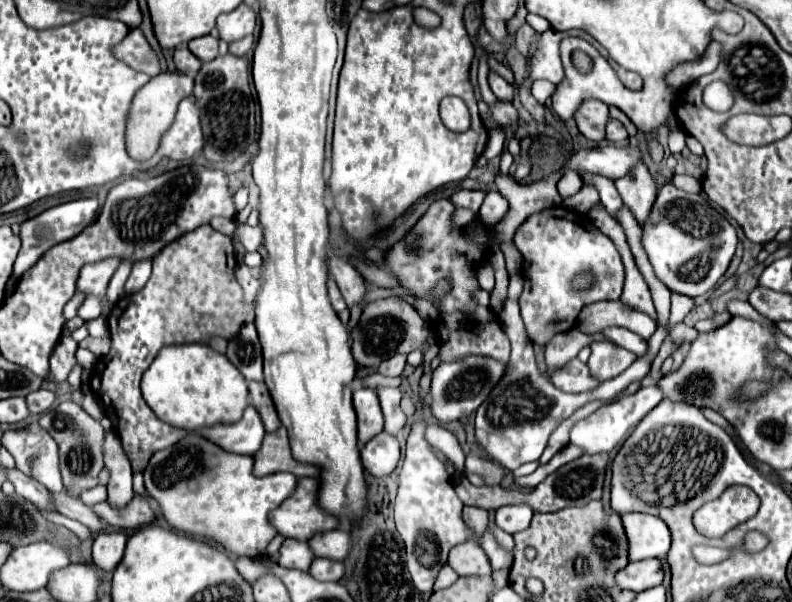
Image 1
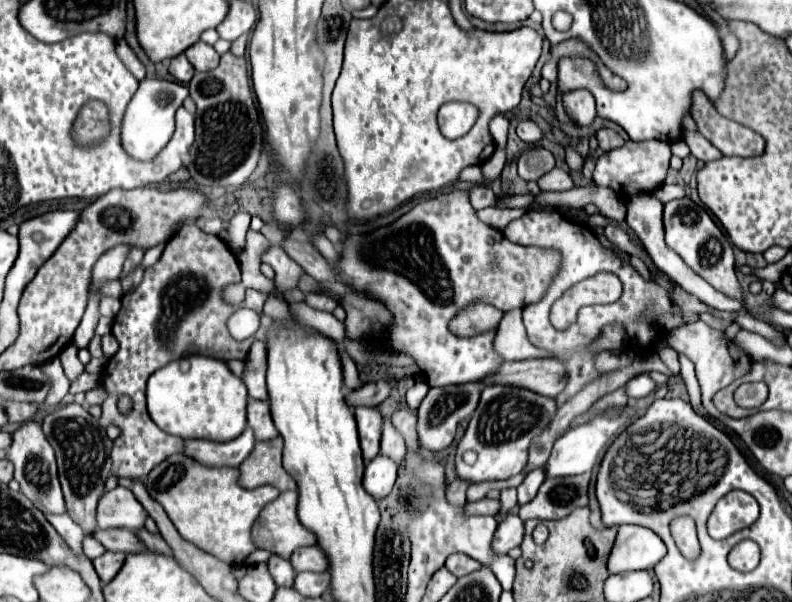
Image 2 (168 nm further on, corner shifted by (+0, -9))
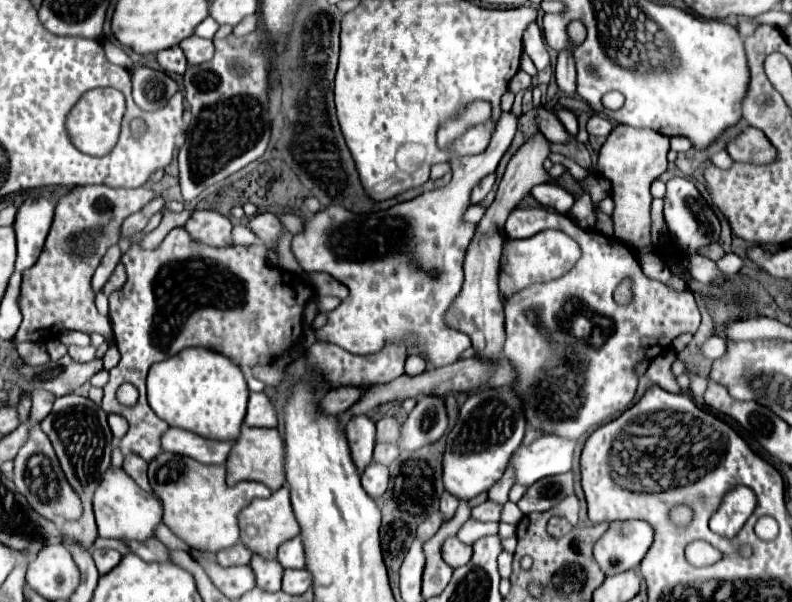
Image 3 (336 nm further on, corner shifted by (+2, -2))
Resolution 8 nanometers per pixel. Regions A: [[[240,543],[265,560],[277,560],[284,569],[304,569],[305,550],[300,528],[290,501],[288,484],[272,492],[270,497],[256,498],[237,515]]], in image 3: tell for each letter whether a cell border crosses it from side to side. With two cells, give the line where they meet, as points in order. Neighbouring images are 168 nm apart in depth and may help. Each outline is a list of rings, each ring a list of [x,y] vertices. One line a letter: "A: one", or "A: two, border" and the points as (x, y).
A: two, border (299, 536), (292, 536), (286, 540), (277, 549), (276, 559)

